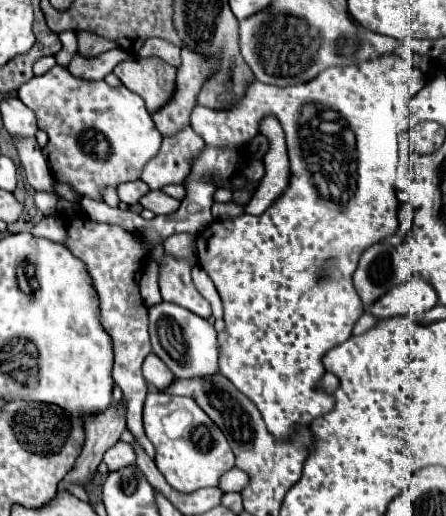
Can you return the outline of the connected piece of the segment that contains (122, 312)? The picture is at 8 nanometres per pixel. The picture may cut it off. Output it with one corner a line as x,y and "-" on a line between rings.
86,217
66,219
66,229
70,237
64,245
78,259
86,263
100,297
102,327
112,337
112,345
114,345
112,377
114,377
114,383
122,389
124,399
128,403
126,429
134,435
136,443
146,451
146,455
154,459
154,445
148,441
142,427
142,403
148,393
148,385
142,377
142,361
152,351
150,337
148,337
146,307
138,289
138,281
142,275
142,259
144,259
142,243
138,237
134,237
132,233
124,231
118,225
98,225

